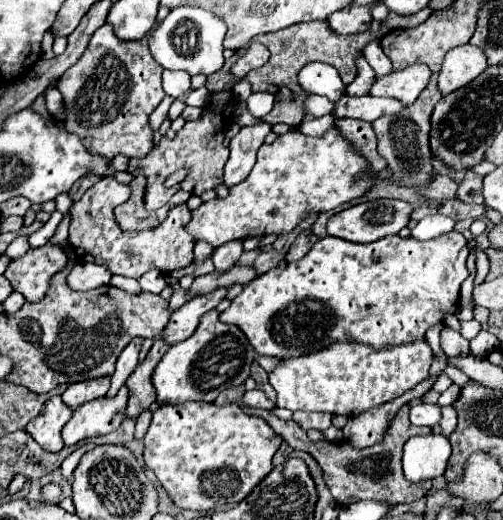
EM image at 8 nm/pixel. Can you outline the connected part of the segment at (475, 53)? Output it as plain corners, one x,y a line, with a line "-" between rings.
460,45
456,49
450,49
442,61
440,75
438,75
438,91
444,95
468,85
474,81
482,71
484,65
484,53
476,49
476,45

